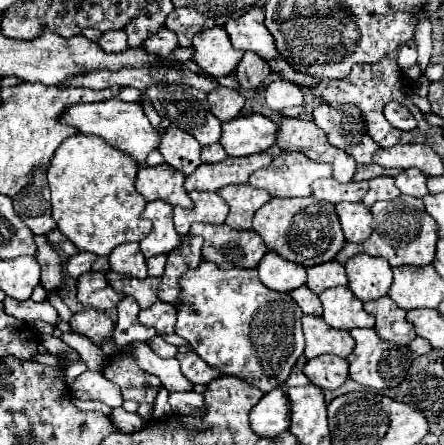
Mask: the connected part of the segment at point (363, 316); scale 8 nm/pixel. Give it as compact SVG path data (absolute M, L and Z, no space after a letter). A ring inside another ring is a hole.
M347 286L329 288L319 294L323 304L323 320L333 326L351 332L353 328L373 328L375 318L363 310L363 302Z

